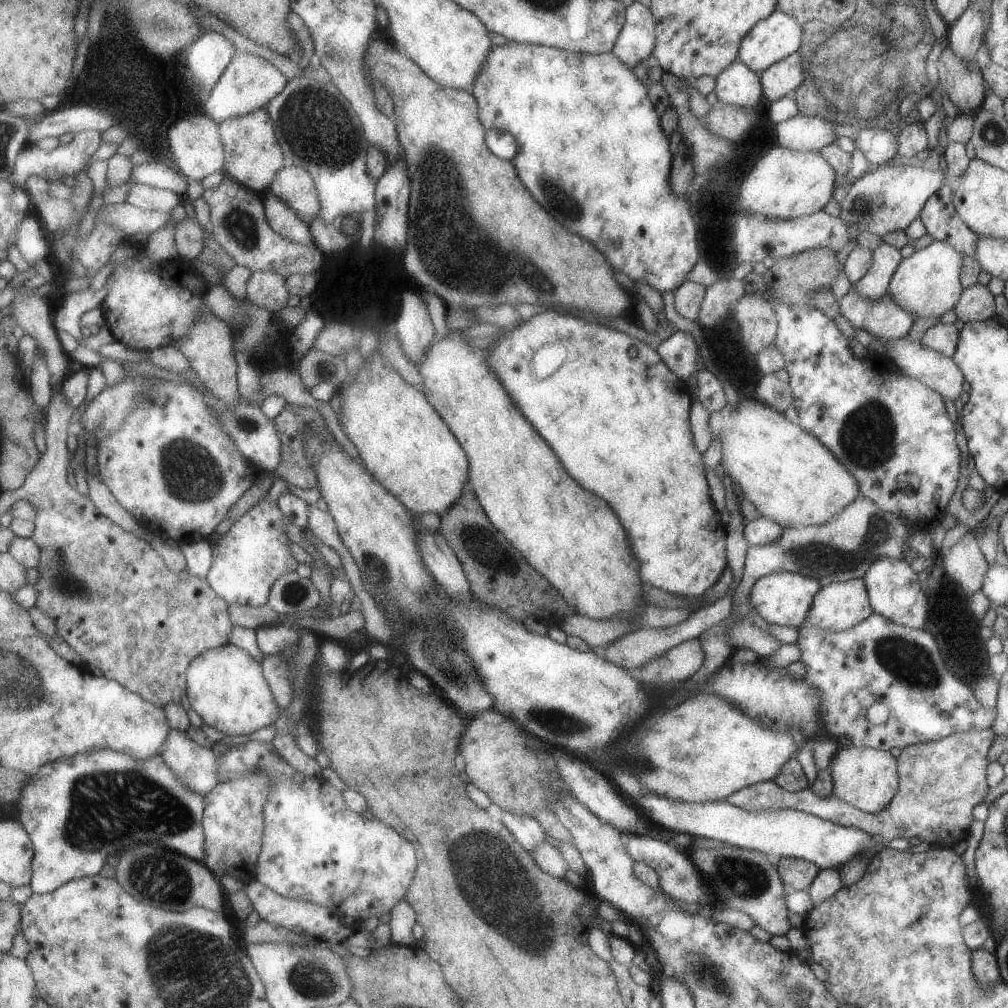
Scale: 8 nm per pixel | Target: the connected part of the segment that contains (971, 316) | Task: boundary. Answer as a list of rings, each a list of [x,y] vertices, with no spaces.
[[[979,282],[963,289],[955,310],[957,318],[962,322],[985,321],[996,315],[994,295],[987,285]]]

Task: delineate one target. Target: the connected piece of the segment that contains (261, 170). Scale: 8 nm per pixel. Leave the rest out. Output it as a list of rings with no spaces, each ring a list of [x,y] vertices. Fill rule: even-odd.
[[[268,108],[220,124],[227,150],[225,174],[262,195],[270,192],[278,174],[288,164],[285,150],[277,135],[274,117],[269,113]]]

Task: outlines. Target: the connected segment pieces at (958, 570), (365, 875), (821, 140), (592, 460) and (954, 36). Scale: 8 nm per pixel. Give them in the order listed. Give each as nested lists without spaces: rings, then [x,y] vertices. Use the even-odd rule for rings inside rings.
[[[969,530],[960,540],[944,550],[943,567],[965,591],[972,596],[980,590],[989,565],[980,551],[975,530]]]
[[[252,739],[236,745],[219,758],[219,763],[222,783],[250,775],[264,776],[275,783],[265,808],[267,831],[257,876],[260,882],[281,895],[298,901],[326,905],[335,912],[352,916],[355,919],[354,924],[360,926],[364,920],[394,913],[397,906],[407,899],[414,881],[417,880],[420,858],[416,846],[396,828],[382,820],[368,820],[364,814],[358,814],[348,806],[344,808],[342,790],[334,788],[324,776],[308,776],[295,769],[274,741],[260,742]]]
[[[798,113],[775,126],[775,143],[778,147],[795,151],[818,153],[837,138],[834,125],[824,120],[824,117],[809,117]]]
[[[546,312],[538,314],[532,320],[522,321],[513,329],[506,330],[503,337],[489,349],[487,358],[490,368],[500,377],[504,386],[509,390],[512,398],[517,402],[520,410],[534,423],[540,434],[548,440],[558,452],[558,456],[566,462],[566,468],[586,486],[586,490],[606,498],[614,510],[618,510],[618,518],[626,522],[626,530],[630,530],[630,538],[634,538],[634,550],[638,550],[638,558],[642,558],[642,570],[639,575],[644,583],[648,583],[666,592],[683,597],[702,597],[710,590],[721,574],[728,567],[726,561],[726,528],[722,523],[721,513],[716,510],[712,502],[710,487],[705,475],[703,454],[696,448],[692,436],[689,416],[694,396],[690,392],[686,381],[679,379],[665,364],[648,343],[622,333],[617,329],[612,330],[602,324],[592,324],[586,320],[578,320],[576,316],[560,314],[560,312]]]
[[[971,2],[960,18],[947,26],[948,47],[961,59],[972,59],[984,40],[988,26],[982,12],[980,2]]]

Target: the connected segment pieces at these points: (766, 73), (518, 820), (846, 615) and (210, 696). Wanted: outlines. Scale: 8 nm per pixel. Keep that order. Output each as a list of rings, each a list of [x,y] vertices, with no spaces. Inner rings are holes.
[[[796,51],[788,58],[774,63],[759,73],[764,103],[771,103],[782,97],[793,95],[802,82],[803,74],[801,70],[802,55],[799,51]]]
[[[504,810],[504,822],[509,829],[520,839],[520,842],[530,852],[535,851],[541,844],[548,843],[548,834],[544,826],[530,815],[522,815],[514,811]]]
[[[852,579],[843,583],[832,583],[822,587],[814,595],[805,622],[800,628],[810,626],[839,633],[840,631],[854,628],[854,626],[866,620],[872,613],[874,613],[874,609],[872,608],[864,579]]]
[[[232,642],[227,645],[207,650],[194,660],[189,668],[189,697],[193,708],[202,716],[206,724],[217,728],[226,735],[255,734],[262,729],[274,726],[281,717],[280,704],[276,702],[274,689],[264,674],[263,657],[254,649],[244,648]]]

